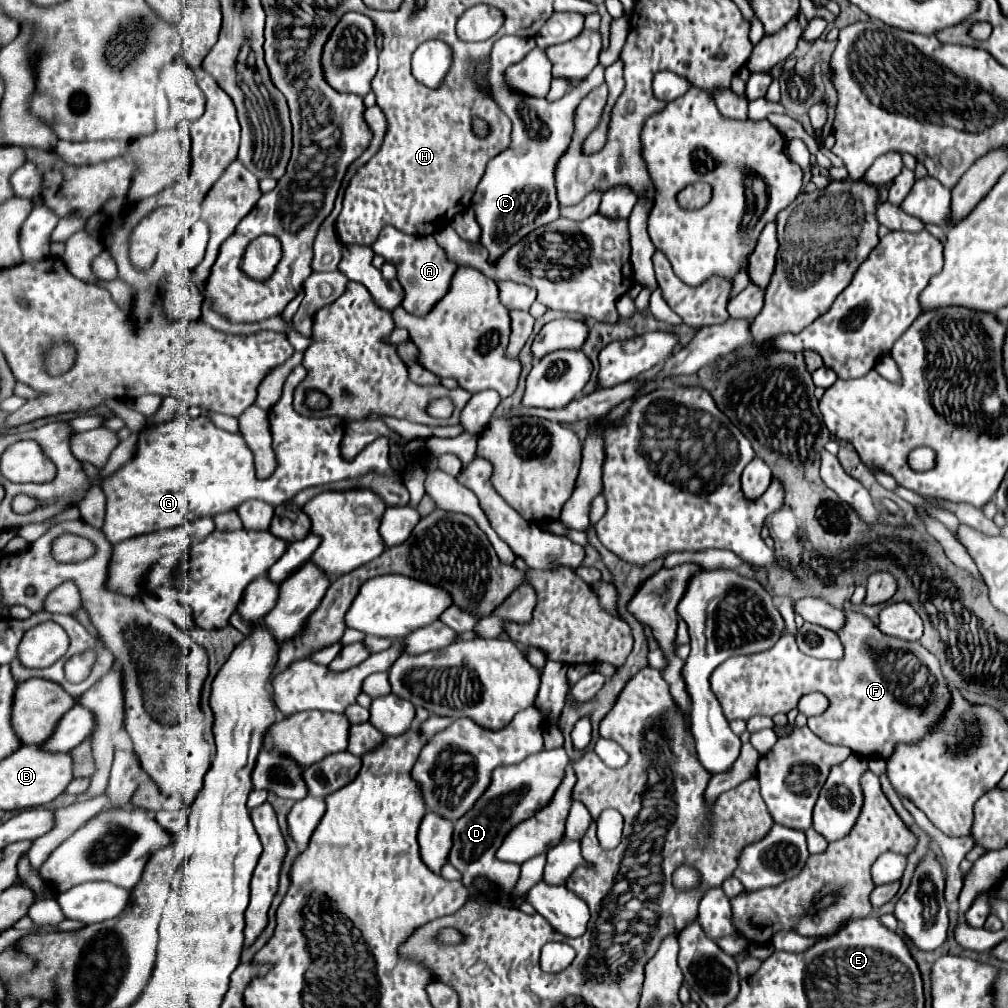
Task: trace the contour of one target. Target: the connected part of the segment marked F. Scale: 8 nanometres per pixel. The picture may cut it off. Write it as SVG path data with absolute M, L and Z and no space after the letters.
M845 609L845 615L847 615L847 627L843 627L843 631L837 631L845 647L845 655L841 661L821 661L803 655L797 649L795 637L789 631L785 631L779 643L775 643L771 651L765 651L763 655L731 657L725 663L721 663L711 673L711 691L717 697L725 719L747 721L753 715L773 717L777 713L789 713L803 695L819 691L829 699L829 707L823 715L811 717L811 729L827 743L845 745L855 755L861 757L871 757L871 755L889 757L893 755L897 743L913 745L925 739L933 731L933 727L939 721L943 721L947 709L951 707L951 693L947 689L947 679L941 675L937 657L933 657L919 641L901 641L901 639L883 637L875 621L867 619L861 613L853 613Z

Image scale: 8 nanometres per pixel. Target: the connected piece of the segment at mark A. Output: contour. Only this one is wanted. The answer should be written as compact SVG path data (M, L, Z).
M385 227L379 235L379 239L371 245L371 249L377 255L385 257L385 261L391 261L397 267L397 279L405 289L405 297L403 297L401 305L415 317L423 317L435 307L435 303L447 293L451 277L457 269L457 265L451 263L443 255L443 249L437 247L437 243L431 235L411 237L411 235L397 231L395 227Z

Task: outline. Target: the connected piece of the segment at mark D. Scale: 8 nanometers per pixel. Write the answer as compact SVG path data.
M559 747L551 751L539 751L519 765L499 767L493 771L487 791L463 817L453 821L453 847L449 851L449 863L461 873L461 881L465 885L473 885L475 879L483 877L497 883L499 891L511 893L521 875L521 865L499 861L495 857L495 851L499 849L503 837L511 827L531 817L535 811L549 803L551 795L563 779L567 761L569 757L565 749Z

